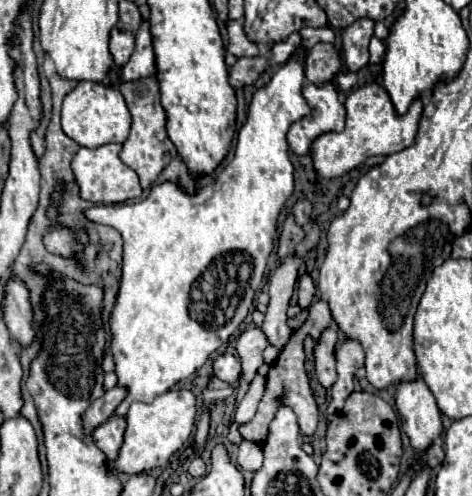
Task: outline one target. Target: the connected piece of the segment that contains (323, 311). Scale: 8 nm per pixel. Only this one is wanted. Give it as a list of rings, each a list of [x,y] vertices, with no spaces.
[[[319,300],[315,304],[309,306],[309,316],[307,322],[293,332],[289,344],[281,350],[279,358],[273,362],[269,376],[267,376],[267,384],[265,384],[265,394],[257,406],[257,414],[247,422],[239,426],[239,434],[243,436],[243,440],[251,440],[255,444],[265,444],[267,440],[267,426],[271,422],[271,418],[275,416],[275,410],[279,408],[279,402],[287,402],[287,406],[291,406],[291,410],[295,410],[297,418],[299,418],[299,428],[305,436],[311,436],[317,428],[317,420],[319,420],[319,408],[315,404],[313,392],[311,392],[309,377],[303,362],[305,362],[305,352],[303,352],[303,340],[305,336],[311,334],[311,328],[327,328],[331,324],[331,314],[329,314],[329,306]]]

